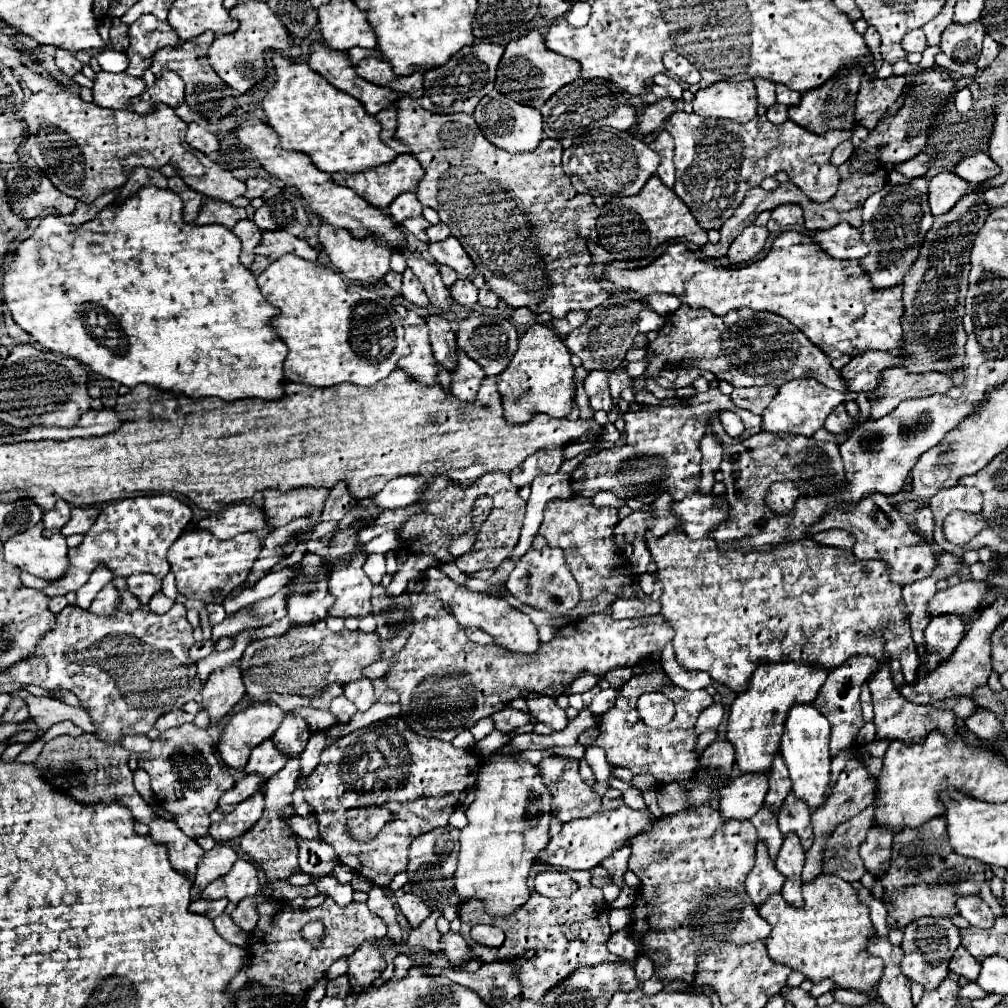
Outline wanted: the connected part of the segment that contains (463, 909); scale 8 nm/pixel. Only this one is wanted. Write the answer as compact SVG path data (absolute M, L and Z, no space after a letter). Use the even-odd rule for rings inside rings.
M534 863L531 867L527 884L530 888L530 898L522 907L518 907L514 913L504 915L504 917L492 917L486 913L484 903L478 899L468 899L458 905L458 917L462 921L460 935L466 939L466 943L472 947L472 957L482 959L482 961L492 961L492 959L508 959L520 955L520 951L536 951L534 957L534 967L520 967L520 983L522 983L522 997L540 1001L544 991L560 983L560 979L568 977L576 967L584 965L596 965L604 961L618 961L616 955L608 953L606 941L610 937L610 925L608 925L608 913L610 907L602 897L602 889L594 887L590 882L589 871L572 871L567 873L577 882L578 891L572 893L570 897L562 899L548 899L542 897L534 891L534 877L540 871L560 871L566 872L562 867L553 867L544 863ZM478 923L488 923L496 925L506 933L506 941L500 947L482 947L470 937L470 929Z

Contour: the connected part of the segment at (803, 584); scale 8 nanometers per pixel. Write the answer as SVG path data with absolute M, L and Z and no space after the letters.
M672 531L668 535L662 537L648 537L646 545L650 549L650 555L658 567L656 575L660 577L662 583L662 595L660 595L660 605L662 605L662 617L666 619L666 623L676 631L672 645L676 651L678 661L682 663L682 667L686 669L698 669L698 671L706 671L710 673L710 677L718 683L724 683L726 687L730 687L732 691L744 691L748 685L748 679L752 675L752 671L766 661L804 661L804 663L816 663L820 667L826 669L834 669L838 665L842 665L848 657L852 655L872 655L878 661L880 659L898 659L902 663L902 673L906 677L908 683L914 683L916 679L916 667L920 665L918 661L918 653L916 653L916 643L910 637L910 623L908 623L908 615L904 611L904 601L902 601L902 587L894 581L890 581L890 567L884 561L860 561L856 559L856 555L852 555L852 551L846 549L838 549L838 547L828 547L828 545L820 545L814 539L802 539L802 541L794 541L794 543L780 543L780 545L768 545L766 549L744 549L744 547L732 547L728 551L722 551L718 547L718 543L710 537L706 539L698 539L692 541L688 539L682 531Z

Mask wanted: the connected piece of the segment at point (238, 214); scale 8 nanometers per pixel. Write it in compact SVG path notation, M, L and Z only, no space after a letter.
M210 199L208 203L204 203L204 207L200 209L200 215L196 219L198 225L208 225L208 223L218 223L224 225L228 229L232 229L236 225L236 221L244 219L246 211L244 209L236 209L230 203L222 203L216 199Z

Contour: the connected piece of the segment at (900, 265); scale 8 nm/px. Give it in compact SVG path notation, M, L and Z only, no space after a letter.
M894 165L888 175L890 189L872 193L862 209L862 239L868 245L870 253L860 259L860 267L870 277L874 289L892 289L902 283L906 271L918 259L920 243L932 227L932 213L928 205L928 179L916 177L910 179L898 173Z

